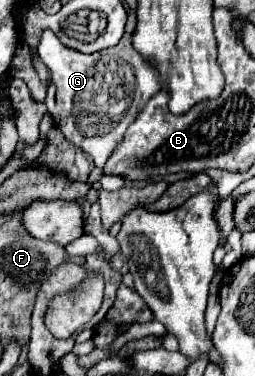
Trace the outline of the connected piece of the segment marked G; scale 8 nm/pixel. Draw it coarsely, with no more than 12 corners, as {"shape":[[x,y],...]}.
{"shape":[[44,29],[46,107],[102,167],[158,93],[124,35],[84,55]]}

